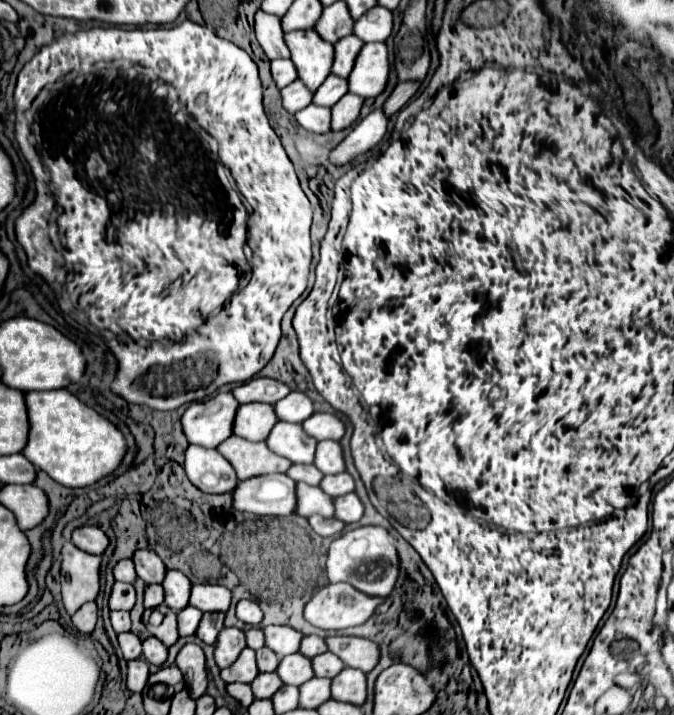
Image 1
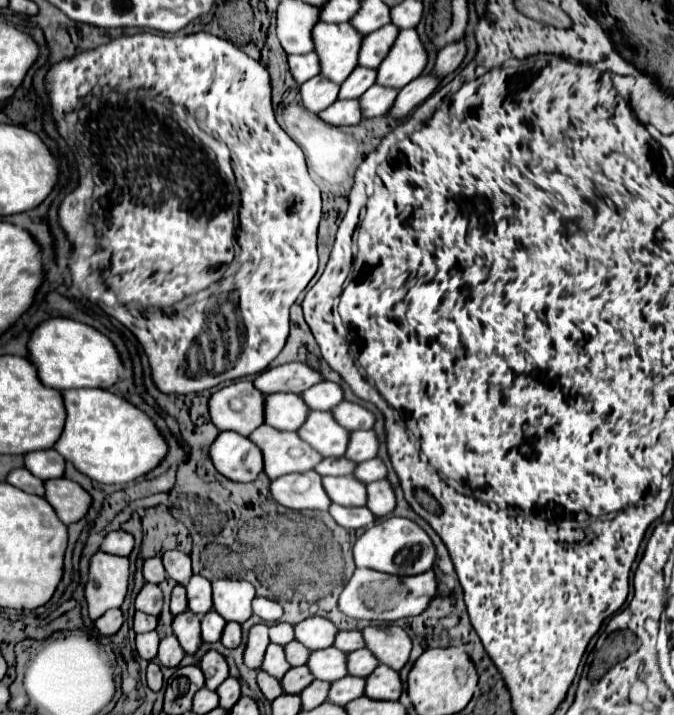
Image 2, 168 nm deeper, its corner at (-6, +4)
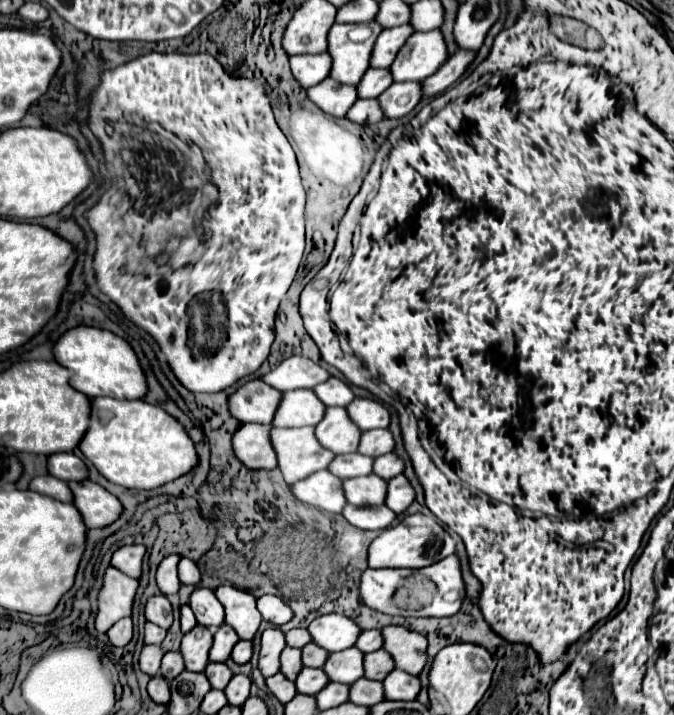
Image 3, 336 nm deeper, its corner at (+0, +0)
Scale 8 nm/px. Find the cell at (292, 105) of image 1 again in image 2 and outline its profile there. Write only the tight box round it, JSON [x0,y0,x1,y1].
[300,76,338,114]

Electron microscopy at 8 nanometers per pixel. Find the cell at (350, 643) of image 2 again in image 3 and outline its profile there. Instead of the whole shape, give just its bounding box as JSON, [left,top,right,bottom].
[356,630,384,652]

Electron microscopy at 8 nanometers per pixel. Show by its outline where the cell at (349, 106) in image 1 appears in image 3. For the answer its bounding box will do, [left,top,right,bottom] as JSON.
[378,82,422,118]

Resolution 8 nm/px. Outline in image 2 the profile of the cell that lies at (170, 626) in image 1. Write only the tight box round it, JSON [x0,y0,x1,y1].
[172,610,202,654]

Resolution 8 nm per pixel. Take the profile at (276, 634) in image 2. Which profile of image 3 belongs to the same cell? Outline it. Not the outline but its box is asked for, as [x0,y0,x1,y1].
[286,630,312,648]

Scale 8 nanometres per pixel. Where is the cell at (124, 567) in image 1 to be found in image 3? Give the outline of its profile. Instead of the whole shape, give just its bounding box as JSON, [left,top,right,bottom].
[156,554,182,594]

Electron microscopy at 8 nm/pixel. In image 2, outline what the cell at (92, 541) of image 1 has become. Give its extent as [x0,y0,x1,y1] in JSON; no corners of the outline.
[100,530,134,556]

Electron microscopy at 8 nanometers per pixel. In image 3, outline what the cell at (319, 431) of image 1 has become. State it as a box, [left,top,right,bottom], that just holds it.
[348,398,390,430]

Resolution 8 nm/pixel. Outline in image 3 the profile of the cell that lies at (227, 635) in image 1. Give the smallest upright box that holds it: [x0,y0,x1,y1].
[260,628,286,678]

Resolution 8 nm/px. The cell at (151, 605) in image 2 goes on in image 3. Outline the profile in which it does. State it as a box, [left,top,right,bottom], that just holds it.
[146,596,174,630]

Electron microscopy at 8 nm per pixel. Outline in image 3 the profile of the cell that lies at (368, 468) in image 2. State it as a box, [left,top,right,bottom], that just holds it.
[374,452,406,480]

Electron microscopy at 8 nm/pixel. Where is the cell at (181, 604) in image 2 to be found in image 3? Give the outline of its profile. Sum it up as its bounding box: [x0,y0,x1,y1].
[180,606,198,634]

